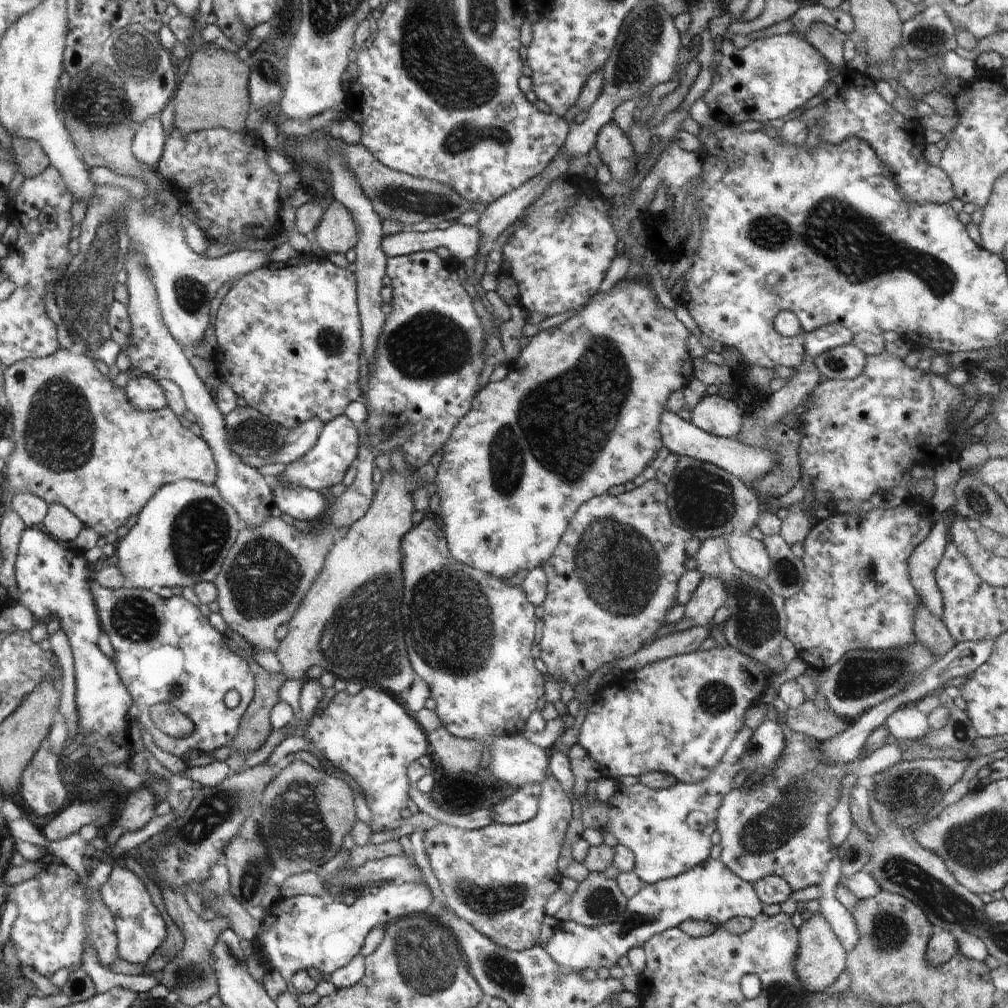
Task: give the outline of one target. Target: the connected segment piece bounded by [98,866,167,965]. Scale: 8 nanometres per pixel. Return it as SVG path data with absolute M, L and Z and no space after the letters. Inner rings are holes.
M113 867L108 880L98 888L102 902L112 911L117 926L117 938L119 940L117 951L118 959L144 965L150 960L167 937L167 926L163 916L152 903L152 899L138 876L127 868Z

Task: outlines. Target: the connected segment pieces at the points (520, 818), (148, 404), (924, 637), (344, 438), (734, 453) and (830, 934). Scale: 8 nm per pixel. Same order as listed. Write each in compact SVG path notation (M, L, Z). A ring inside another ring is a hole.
M518 789L502 801L502 804L492 808L493 822L503 825L519 825L529 821L538 812L538 801L534 795L526 794Z
M132 377L125 389L131 403L140 410L157 411L167 405L163 386L152 377Z
M918 603L914 609L913 634L940 657L955 645L942 619L928 610L924 603Z
M345 414L324 423L316 444L300 460L287 465L286 470L276 477L276 481L288 481L315 491L318 491L318 488L329 488L342 483L346 471L356 461L359 448L357 428L358 425Z
M668 410L662 413L659 431L663 446L669 452L719 466L726 472L741 478L744 482L750 482L754 477L764 474L777 461L777 453L773 448L760 449L744 444L735 437L719 437L707 433L700 430L694 423L685 421L681 416Z
M814 914L797 929L799 934L799 947L795 960L795 969L799 981L808 991L817 993L826 990L842 972L845 971L847 950L842 946L839 938L827 924L826 919Z

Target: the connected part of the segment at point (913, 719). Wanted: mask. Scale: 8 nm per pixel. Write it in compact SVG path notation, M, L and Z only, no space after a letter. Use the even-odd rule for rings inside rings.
M906 704L904 708L898 707L886 719L885 725L889 734L894 736L895 744L900 746L908 745L913 740L917 741L925 737L926 733L932 732L928 717L912 704Z

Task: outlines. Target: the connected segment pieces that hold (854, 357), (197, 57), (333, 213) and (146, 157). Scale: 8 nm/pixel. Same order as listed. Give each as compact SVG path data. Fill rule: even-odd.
M854 343L825 350L813 358L814 366L824 378L848 380L862 374L867 355Z
M204 43L207 48L193 52L188 72L182 78L181 85L178 86L175 94L176 110L174 127L191 133L200 129L225 128L231 131L246 130L248 126L248 116L254 110L253 102L250 102L250 61L242 58L242 54L232 53L221 49L213 43Z
M335 200L323 212L314 236L316 247L322 248L327 254L331 252L344 254L358 242L357 222L344 205Z
M160 116L138 125L132 144L133 154L137 159L143 165L155 170L165 143L165 132L159 118Z

